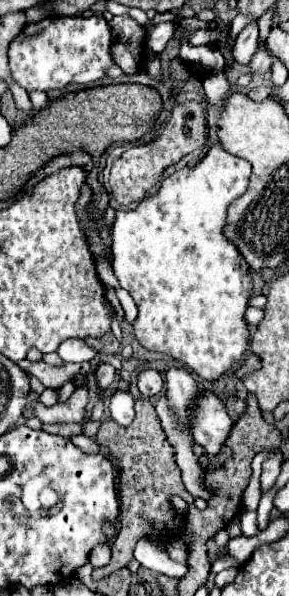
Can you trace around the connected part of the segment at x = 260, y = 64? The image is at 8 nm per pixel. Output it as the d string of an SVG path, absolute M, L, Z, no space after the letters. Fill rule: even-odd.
M258 51L258 53L252 57L248 69L250 69L252 75L258 75L258 73L266 73L266 71L270 69L270 65L272 65L272 57L270 57L266 51Z

